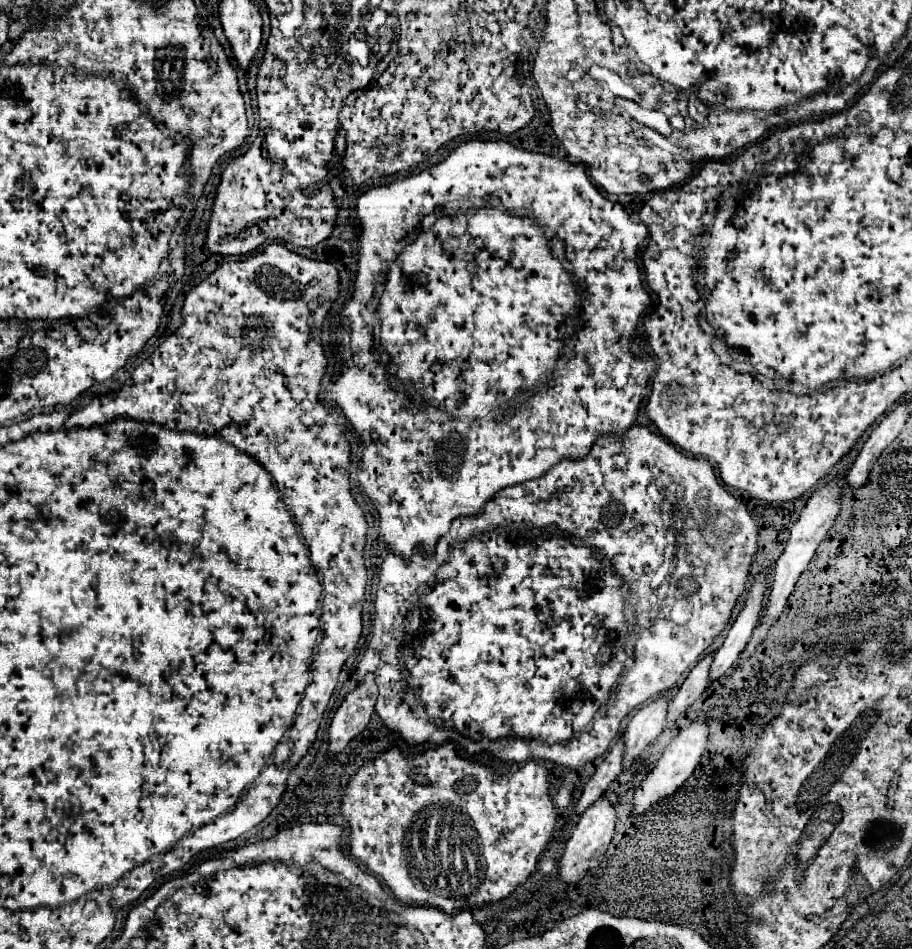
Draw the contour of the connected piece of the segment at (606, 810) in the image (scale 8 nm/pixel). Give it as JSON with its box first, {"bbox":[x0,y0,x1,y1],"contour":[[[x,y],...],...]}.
{"bbox":[558,798,616,884],"contour":[[[600,798],[594,806],[590,806],[578,820],[574,834],[570,836],[570,840],[566,842],[566,850],[558,862],[558,874],[564,880],[564,884],[578,884],[588,870],[596,868],[602,860],[604,860],[604,852],[608,850],[608,844],[614,836],[614,822],[616,822],[616,814],[614,808],[610,806],[608,800]]]}

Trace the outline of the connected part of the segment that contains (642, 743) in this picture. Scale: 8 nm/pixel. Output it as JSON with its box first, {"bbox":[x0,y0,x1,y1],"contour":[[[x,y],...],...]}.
{"bbox":[622,696,668,770],"contour":[[[660,696],[648,704],[644,704],[626,726],[624,732],[624,760],[622,770],[630,770],[636,758],[646,750],[646,746],[662,732],[664,728],[664,712],[668,708],[668,696]]]}

